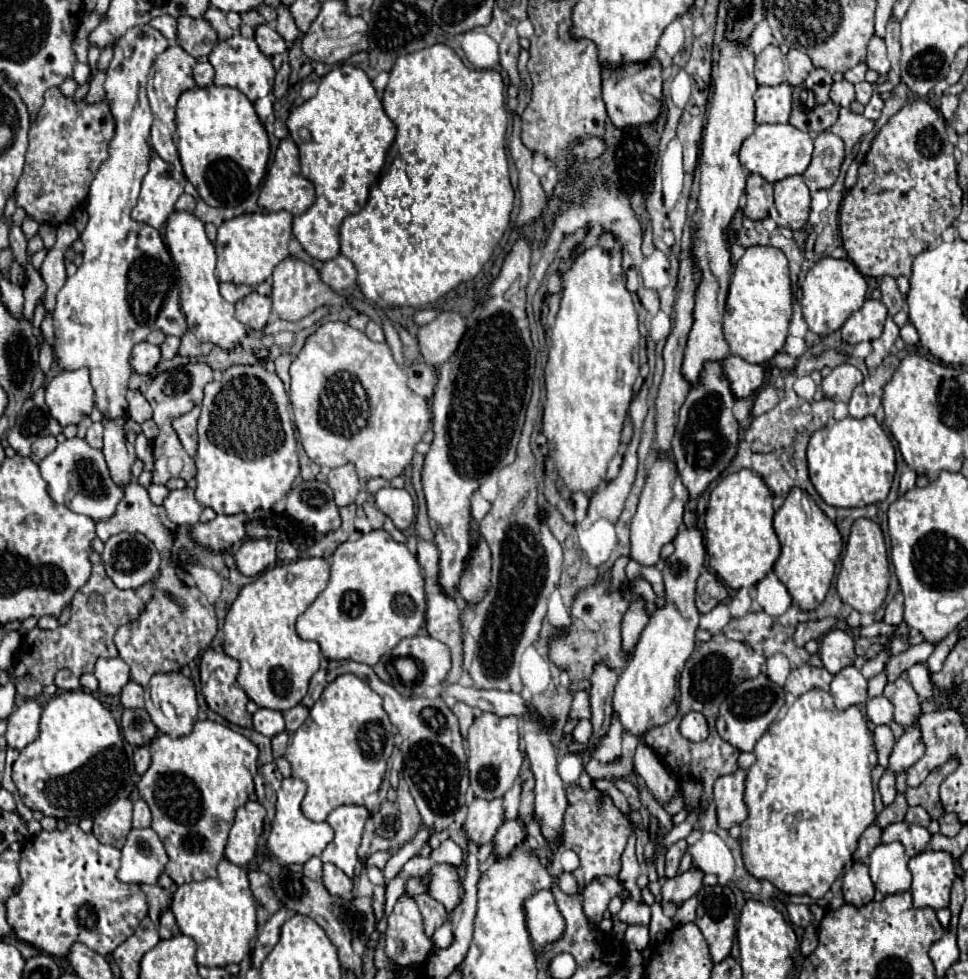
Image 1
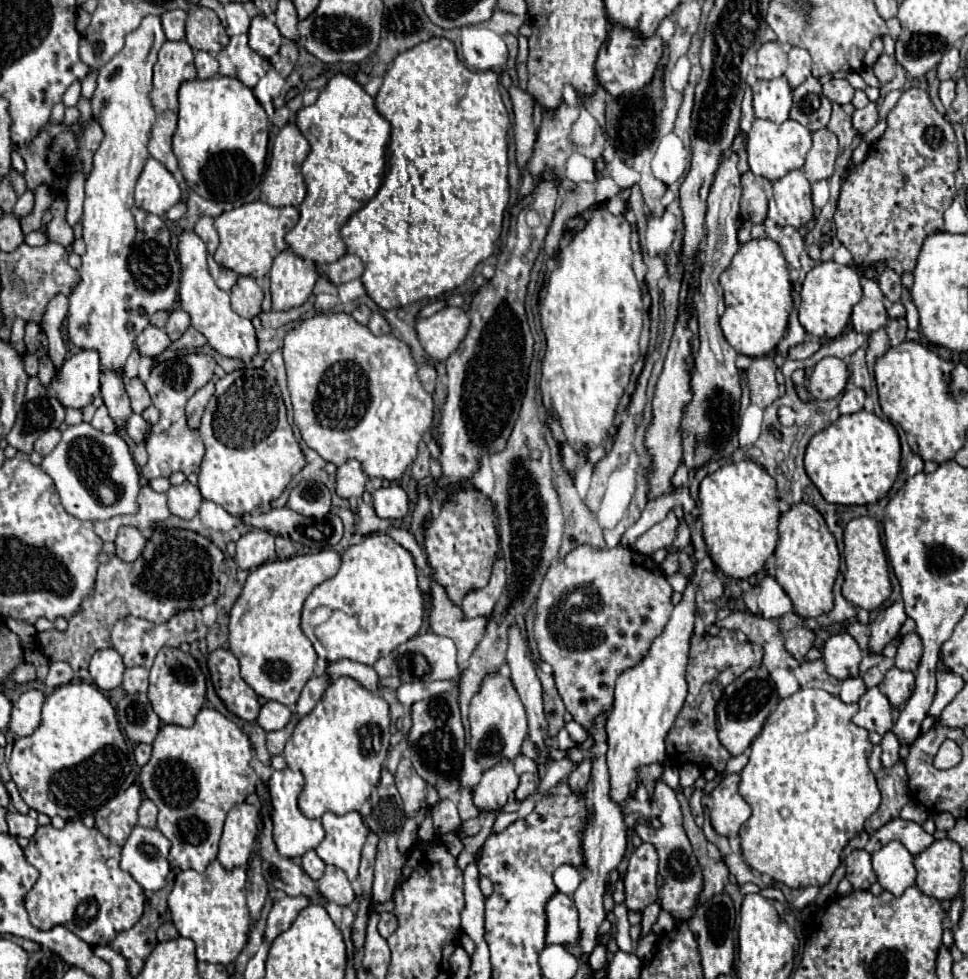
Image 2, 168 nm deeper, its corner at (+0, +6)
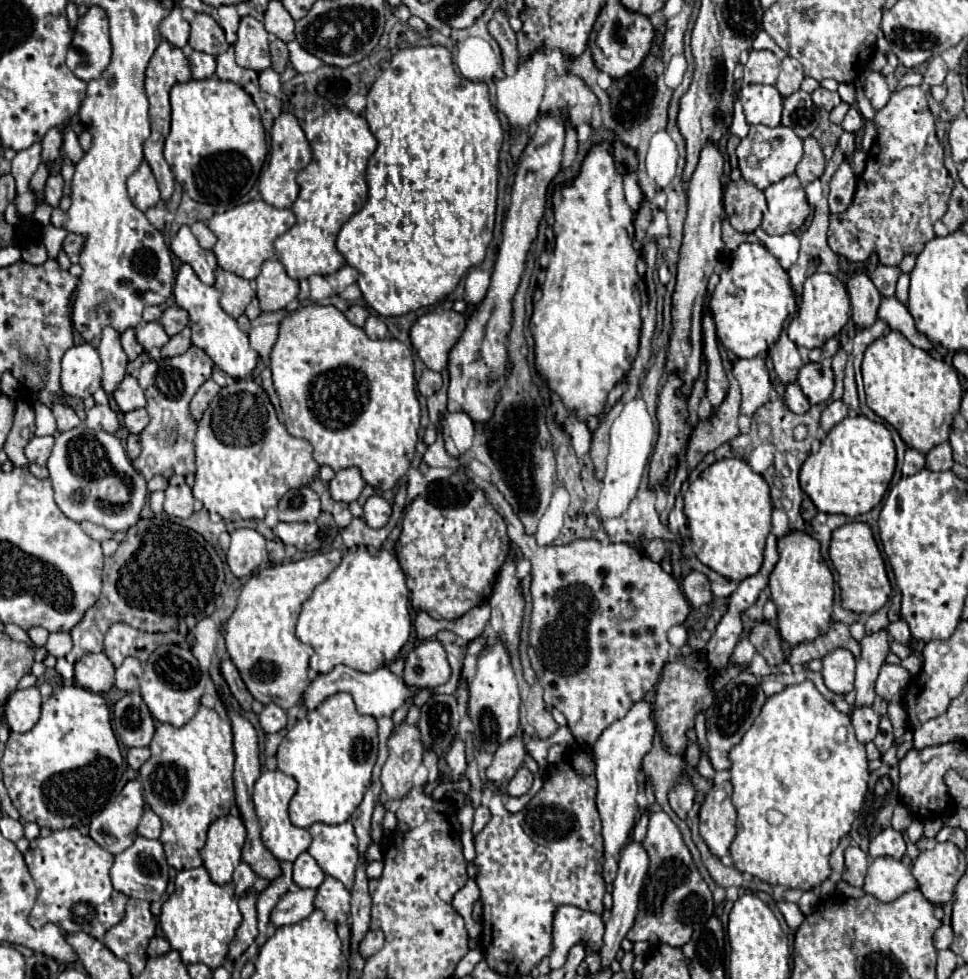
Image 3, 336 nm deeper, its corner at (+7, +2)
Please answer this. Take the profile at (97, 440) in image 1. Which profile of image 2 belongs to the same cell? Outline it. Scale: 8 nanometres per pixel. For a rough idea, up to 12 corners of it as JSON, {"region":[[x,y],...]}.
{"region":[[105,405],[95,411],[91,425],[103,433],[117,431]]}

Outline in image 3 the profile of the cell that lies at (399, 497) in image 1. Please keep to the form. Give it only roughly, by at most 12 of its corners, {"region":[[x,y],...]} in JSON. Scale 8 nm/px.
{"region":[[382,495],[364,503],[364,519],[374,529],[384,527],[392,505]]}

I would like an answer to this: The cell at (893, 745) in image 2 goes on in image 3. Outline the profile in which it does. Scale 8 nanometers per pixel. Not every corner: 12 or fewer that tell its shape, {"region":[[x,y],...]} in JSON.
{"region":[[888,717],[880,719],[874,745],[884,755],[894,743]]}

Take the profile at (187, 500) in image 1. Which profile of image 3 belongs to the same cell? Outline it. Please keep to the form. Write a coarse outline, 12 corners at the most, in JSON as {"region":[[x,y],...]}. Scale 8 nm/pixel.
{"region":[[182,483],[166,489],[164,511],[188,519],[194,513],[192,489]]}

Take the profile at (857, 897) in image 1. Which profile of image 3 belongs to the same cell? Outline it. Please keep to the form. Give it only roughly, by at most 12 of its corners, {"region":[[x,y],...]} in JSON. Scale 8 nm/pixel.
{"region":[[850,845],[844,851],[846,869],[842,879],[862,887],[868,869],[868,855]]}

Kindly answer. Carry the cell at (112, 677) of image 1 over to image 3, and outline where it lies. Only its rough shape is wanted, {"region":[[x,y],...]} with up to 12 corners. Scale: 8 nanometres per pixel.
{"region":[[86,653],[74,665],[76,683],[106,693],[114,665],[104,653]]}

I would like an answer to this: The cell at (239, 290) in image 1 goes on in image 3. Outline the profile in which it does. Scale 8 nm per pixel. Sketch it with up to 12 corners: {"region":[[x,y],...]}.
{"region":[[180,227],[170,247],[202,283],[216,283],[216,257]]}

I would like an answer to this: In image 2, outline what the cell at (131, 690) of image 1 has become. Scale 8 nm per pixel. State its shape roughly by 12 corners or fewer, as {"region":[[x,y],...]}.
{"region":[[129,667],[123,673],[127,693],[145,693],[149,671]]}

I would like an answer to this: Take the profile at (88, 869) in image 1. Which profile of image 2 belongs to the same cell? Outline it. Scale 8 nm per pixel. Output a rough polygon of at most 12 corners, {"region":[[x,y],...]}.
{"region":[[83,821],[37,827],[33,927],[95,947],[141,919],[121,847]]}

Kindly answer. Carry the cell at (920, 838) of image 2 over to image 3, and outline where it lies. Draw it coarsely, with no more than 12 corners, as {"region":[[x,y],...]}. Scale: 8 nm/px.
{"region":[[888,827],[876,835],[868,855],[892,855],[902,859],[906,839],[900,831]]}

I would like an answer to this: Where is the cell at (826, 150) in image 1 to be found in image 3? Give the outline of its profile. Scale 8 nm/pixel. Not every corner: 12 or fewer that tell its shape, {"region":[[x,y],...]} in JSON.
{"region":[[814,137],[804,139],[804,157],[796,165],[802,185],[820,179],[824,159]]}

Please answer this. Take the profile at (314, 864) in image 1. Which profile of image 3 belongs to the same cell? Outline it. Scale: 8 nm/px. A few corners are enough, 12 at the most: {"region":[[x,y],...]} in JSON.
{"region":[[310,853],[294,861],[296,885],[316,889],[324,873]]}

